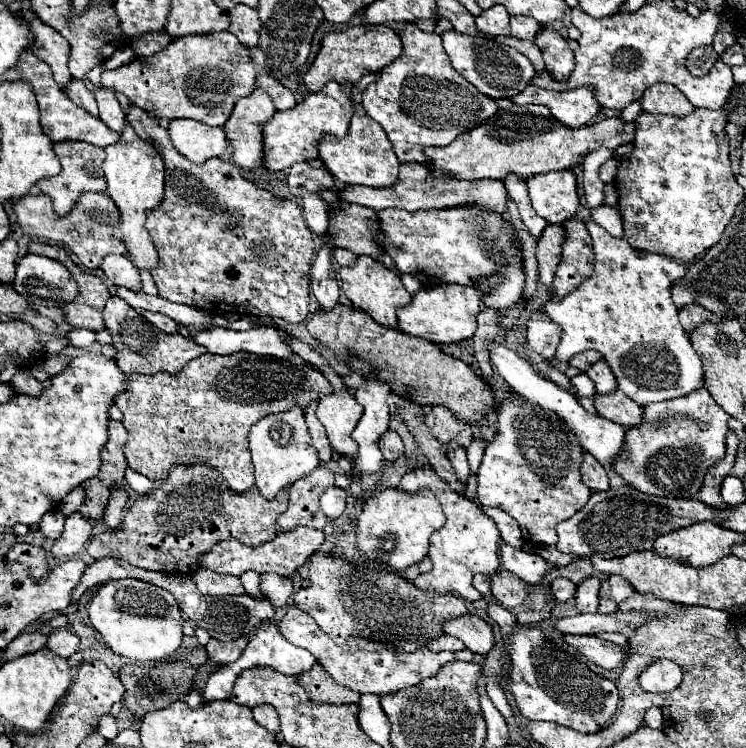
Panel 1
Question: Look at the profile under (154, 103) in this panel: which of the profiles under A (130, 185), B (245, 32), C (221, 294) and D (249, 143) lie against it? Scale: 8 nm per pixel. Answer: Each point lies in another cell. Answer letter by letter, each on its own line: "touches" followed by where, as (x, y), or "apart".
A: apart
B: touches (241, 41)
C: touches (145, 111)
D: touches (235, 103)

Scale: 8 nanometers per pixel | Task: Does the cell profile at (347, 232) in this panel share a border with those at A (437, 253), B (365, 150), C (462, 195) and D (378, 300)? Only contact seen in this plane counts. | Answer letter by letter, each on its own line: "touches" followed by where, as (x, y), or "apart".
A: touches (376, 232)
B: apart
C: touches (362, 205)
D: touches (369, 255)

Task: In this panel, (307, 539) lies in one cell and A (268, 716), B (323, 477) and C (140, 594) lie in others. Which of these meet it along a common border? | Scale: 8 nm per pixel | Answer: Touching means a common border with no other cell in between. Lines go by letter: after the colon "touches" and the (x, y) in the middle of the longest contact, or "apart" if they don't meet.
A: apart
B: touches (300, 525)
C: apart

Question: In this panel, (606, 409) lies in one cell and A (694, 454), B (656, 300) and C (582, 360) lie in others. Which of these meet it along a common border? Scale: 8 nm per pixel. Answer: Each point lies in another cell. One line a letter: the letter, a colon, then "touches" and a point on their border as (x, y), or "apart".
A: touches (640, 420)
B: touches (630, 397)
C: apart

